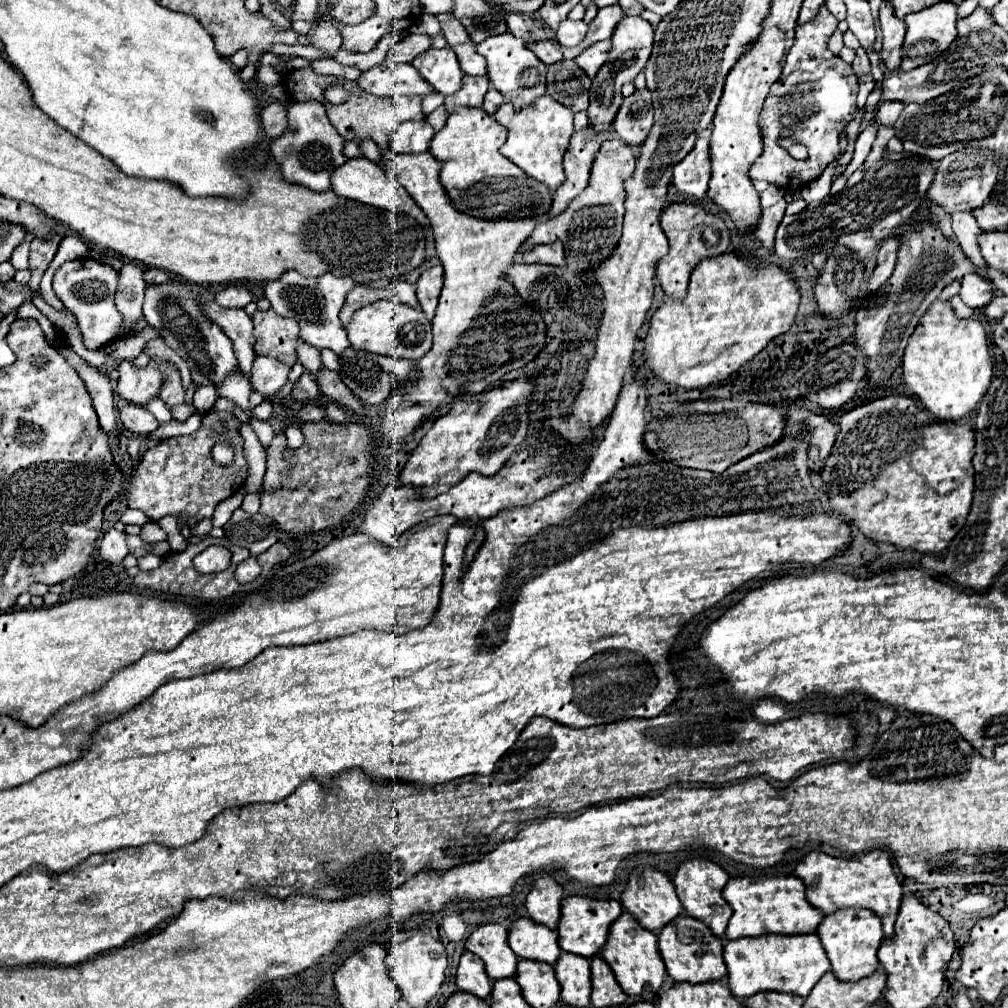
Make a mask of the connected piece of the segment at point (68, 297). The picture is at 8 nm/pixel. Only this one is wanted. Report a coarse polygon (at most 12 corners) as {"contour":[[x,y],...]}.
{"contour":[[71,260],[53,290],[95,352],[119,336],[117,270]]}

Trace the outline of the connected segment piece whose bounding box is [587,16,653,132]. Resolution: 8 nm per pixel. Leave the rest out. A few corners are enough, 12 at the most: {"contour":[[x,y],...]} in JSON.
{"contour":[[641,16],[617,24],[609,60],[591,84],[587,116],[607,132],[623,84],[653,50],[653,26]]}

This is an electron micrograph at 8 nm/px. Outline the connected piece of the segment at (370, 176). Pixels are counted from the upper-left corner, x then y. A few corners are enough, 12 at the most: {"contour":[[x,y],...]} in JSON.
{"contour":[[367,158],[331,174],[337,196],[405,212],[427,216],[391,172]]}

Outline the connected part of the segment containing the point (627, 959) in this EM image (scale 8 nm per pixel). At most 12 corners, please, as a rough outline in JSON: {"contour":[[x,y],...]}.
{"contour":[[629,912],[601,958],[629,996],[657,994],[665,964],[657,936]]}

